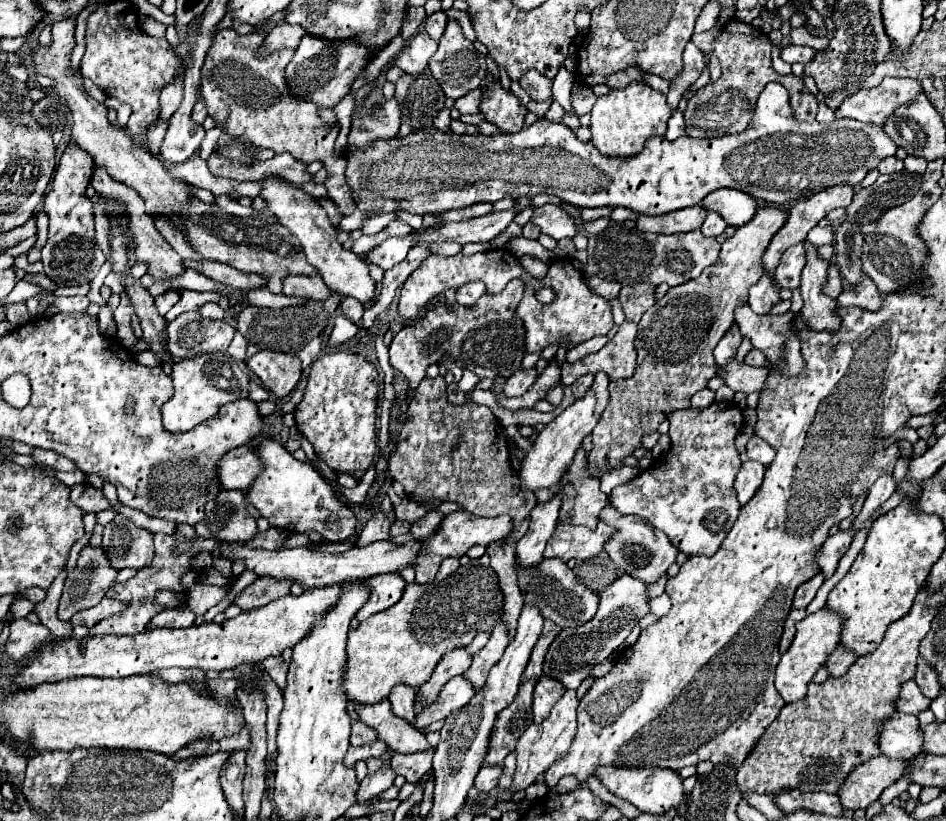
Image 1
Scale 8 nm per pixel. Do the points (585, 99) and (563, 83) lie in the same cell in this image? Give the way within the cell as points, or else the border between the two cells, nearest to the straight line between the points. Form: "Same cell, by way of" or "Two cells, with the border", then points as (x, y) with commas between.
Two cells, with the border (575, 114), (575, 111), (573, 110), (571, 103), (571, 92), (574, 87), (574, 82), (577, 81)

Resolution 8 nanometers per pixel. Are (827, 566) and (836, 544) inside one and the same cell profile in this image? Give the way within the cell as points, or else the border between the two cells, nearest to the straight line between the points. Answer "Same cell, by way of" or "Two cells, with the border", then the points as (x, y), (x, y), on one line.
Same cell, by way of (833, 555)

